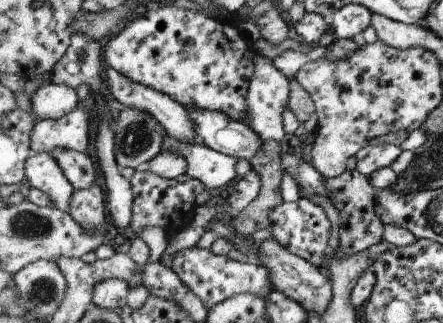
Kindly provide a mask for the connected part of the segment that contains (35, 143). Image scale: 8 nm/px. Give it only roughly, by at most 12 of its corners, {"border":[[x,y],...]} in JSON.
{"border":[[82,107],[59,120],[39,120],[34,153],[84,152],[91,139]]}

